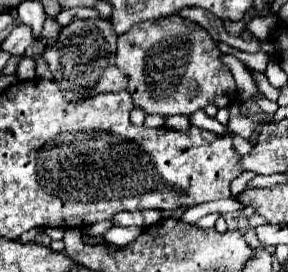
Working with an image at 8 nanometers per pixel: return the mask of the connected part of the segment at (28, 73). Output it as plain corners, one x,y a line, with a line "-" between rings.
23,58
19,68
17,68
17,78
19,80
33,80
35,78
35,60
33,58

